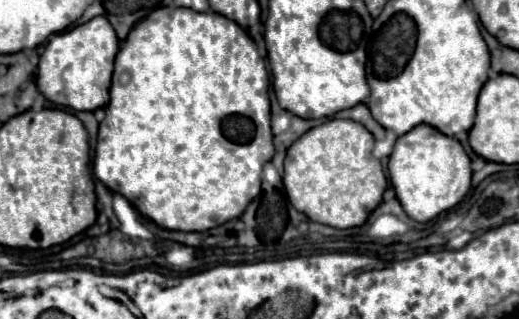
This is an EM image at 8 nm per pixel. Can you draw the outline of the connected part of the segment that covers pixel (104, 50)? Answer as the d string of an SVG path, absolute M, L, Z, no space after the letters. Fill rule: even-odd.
M93 17L63 33L53 33L39 59L37 87L53 103L75 111L95 111L109 101L113 61L119 51L119 39L107 17Z

